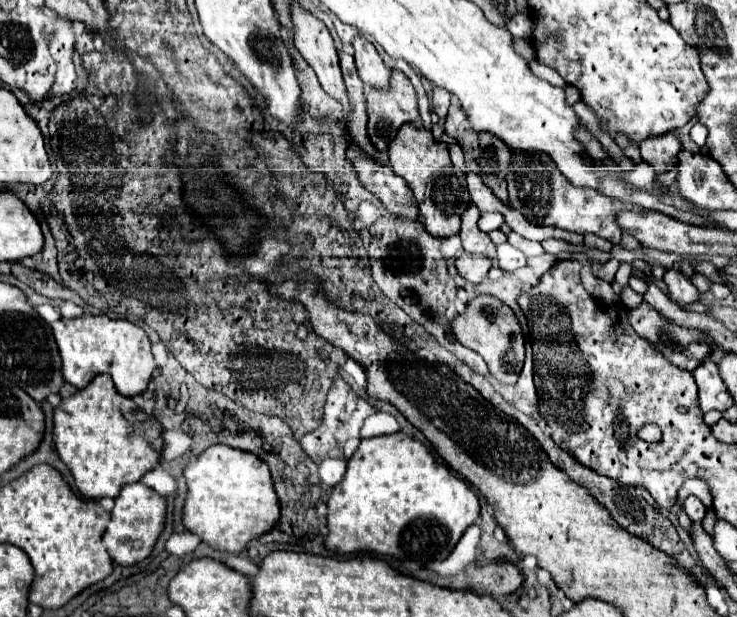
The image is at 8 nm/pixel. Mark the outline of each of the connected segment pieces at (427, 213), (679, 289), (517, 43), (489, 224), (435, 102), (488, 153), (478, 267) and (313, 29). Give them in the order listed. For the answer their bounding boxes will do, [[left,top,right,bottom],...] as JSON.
[[388,122,470,238],[664,268,700,305],[514,38,534,60],[478,212,504,232],[432,86,450,118],[446,106,512,202],[456,254,492,284],[290,2,348,104]]

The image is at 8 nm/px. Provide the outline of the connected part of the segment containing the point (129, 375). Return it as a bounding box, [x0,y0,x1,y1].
[52,314,156,396]

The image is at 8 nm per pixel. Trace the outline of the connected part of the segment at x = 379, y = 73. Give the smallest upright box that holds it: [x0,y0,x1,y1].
[352,36,390,88]

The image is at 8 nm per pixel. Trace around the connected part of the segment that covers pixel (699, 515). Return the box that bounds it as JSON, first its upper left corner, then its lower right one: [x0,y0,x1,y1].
[684,496,706,522]

